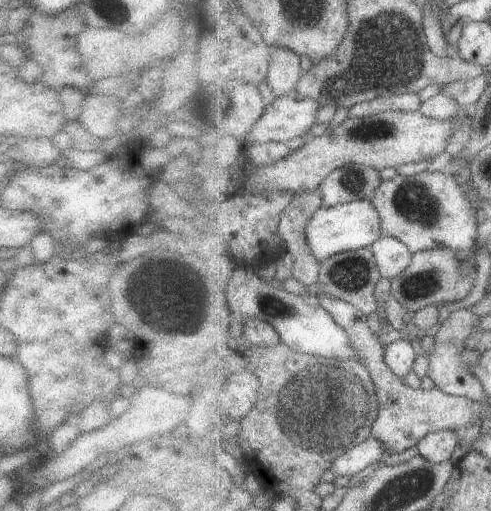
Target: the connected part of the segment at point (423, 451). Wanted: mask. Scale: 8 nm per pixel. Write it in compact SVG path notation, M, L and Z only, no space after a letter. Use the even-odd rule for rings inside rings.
M452 430L432 432L419 443L419 453L434 463L447 462L460 447L460 435L461 432Z

